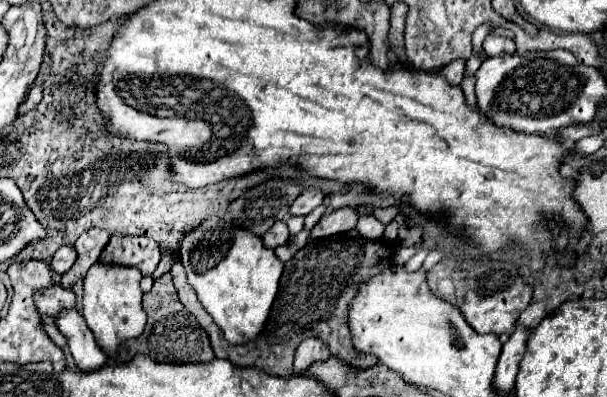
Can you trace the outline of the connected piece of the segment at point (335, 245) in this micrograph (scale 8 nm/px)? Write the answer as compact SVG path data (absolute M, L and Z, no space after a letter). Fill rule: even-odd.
M355 230L345 232L341 236L331 236L323 240L309 240L305 248L301 248L283 270L283 276L279 280L279 294L271 306L271 314L265 322L265 328L261 330L261 336L257 336L253 342L247 342L243 346L229 344L219 326L211 320L211 316L203 310L199 304L193 288L185 280L183 266L179 262L179 254L173 252L173 266L171 276L175 290L179 294L181 304L199 320L199 324L207 330L215 358L231 360L235 366L257 366L267 374L275 376L293 376L293 356L297 346L307 338L319 338L329 348L331 356L343 360L345 364L353 368L371 368L377 364L377 356L355 356L355 350L351 348L351 334L347 328L347 306L351 304L359 282L375 276L375 272L383 270L381 258L365 256L365 238L361 238Z

